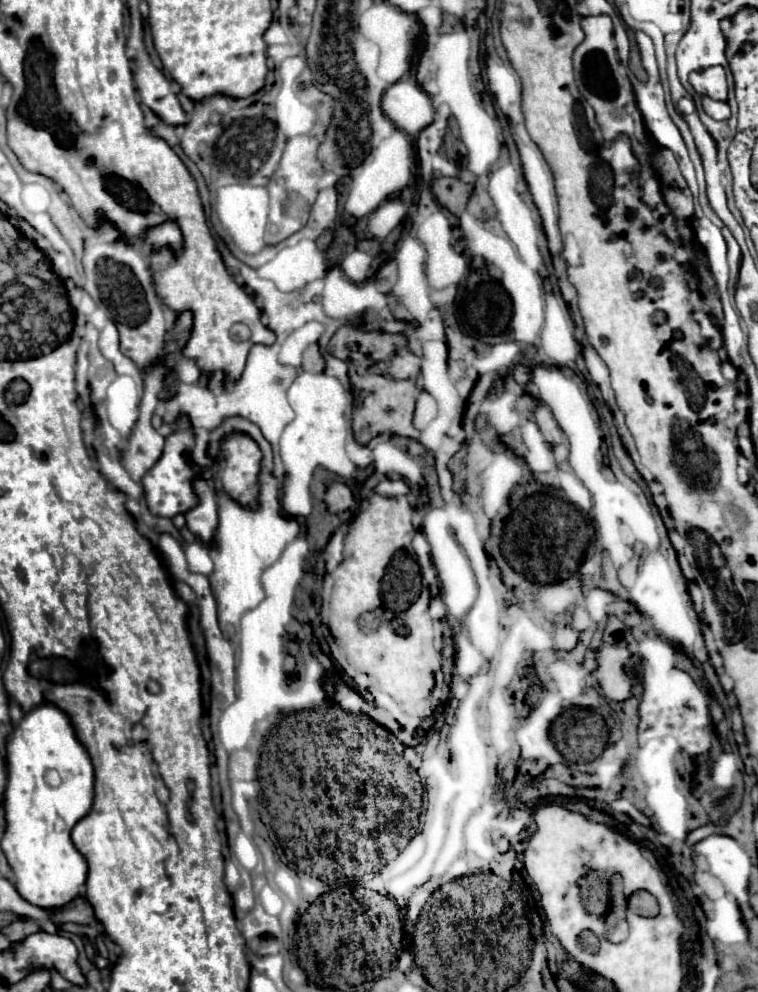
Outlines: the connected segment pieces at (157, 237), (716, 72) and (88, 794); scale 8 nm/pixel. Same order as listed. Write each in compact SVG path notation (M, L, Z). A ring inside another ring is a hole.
M165 221L153 227L147 227L141 235L139 247L143 251L145 257L151 257L153 251L161 251L161 249L169 249L171 253L181 253L183 249L183 235L179 231L177 221Z
M721 65L709 67L703 73L691 73L689 83L699 95L707 95L717 101L727 101L729 88L725 79L725 69Z
M49 701L37 705L35 709L25 713L17 725L13 725L9 735L5 737L5 745L7 745L7 787L5 787L3 803L5 803L7 827L1 839L1 849L17 877L15 887L17 891L21 891L21 897L37 907L57 911L59 907L67 905L71 899L81 895L81 885L85 885L87 879L87 861L75 849L71 841L71 829L91 809L93 763L89 759L87 749L77 739L69 715ZM49 769L55 769L59 773L61 777L59 787L51 787L45 781L45 773Z

